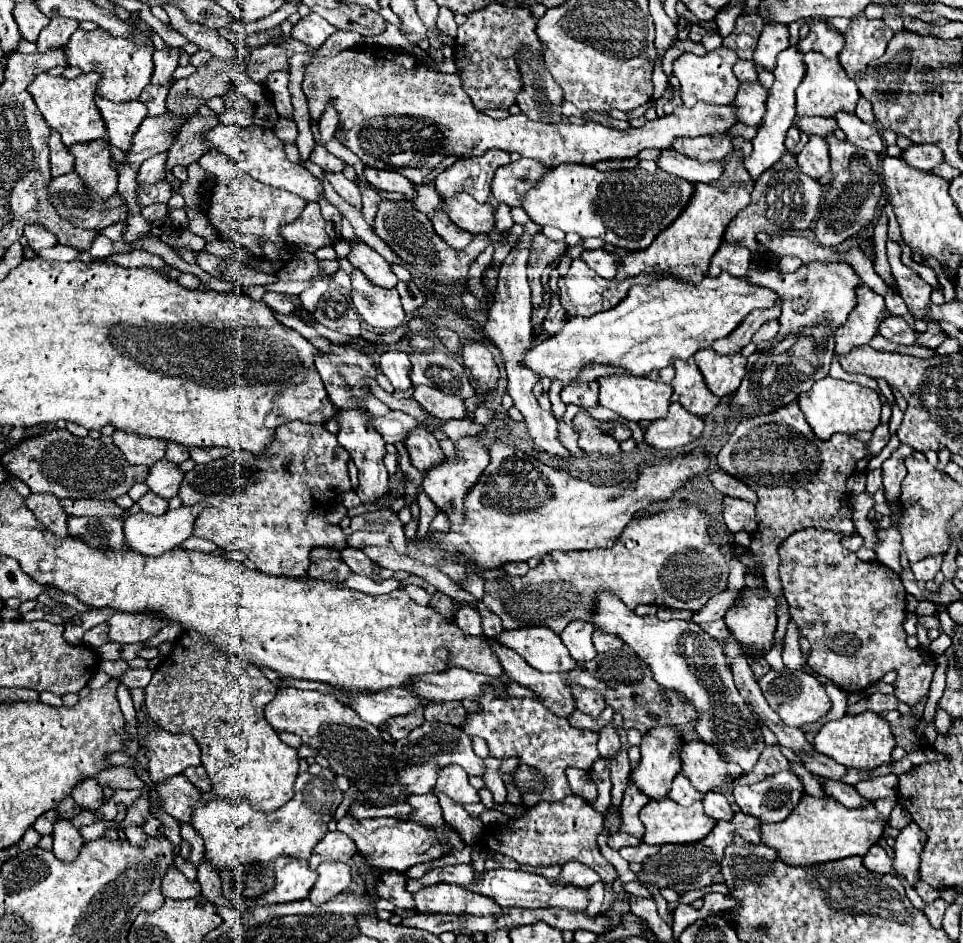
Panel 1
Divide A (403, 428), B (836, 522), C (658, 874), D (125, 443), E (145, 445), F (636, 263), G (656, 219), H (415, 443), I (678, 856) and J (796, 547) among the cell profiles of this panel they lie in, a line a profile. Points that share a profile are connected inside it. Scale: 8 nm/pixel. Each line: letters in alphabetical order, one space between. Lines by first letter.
A
B
C I
D E
F
G
H
J

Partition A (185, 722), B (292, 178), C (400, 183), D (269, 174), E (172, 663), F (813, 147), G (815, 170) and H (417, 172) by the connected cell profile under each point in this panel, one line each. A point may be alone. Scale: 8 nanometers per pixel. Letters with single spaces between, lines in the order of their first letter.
A E
B D
C
F G
H

